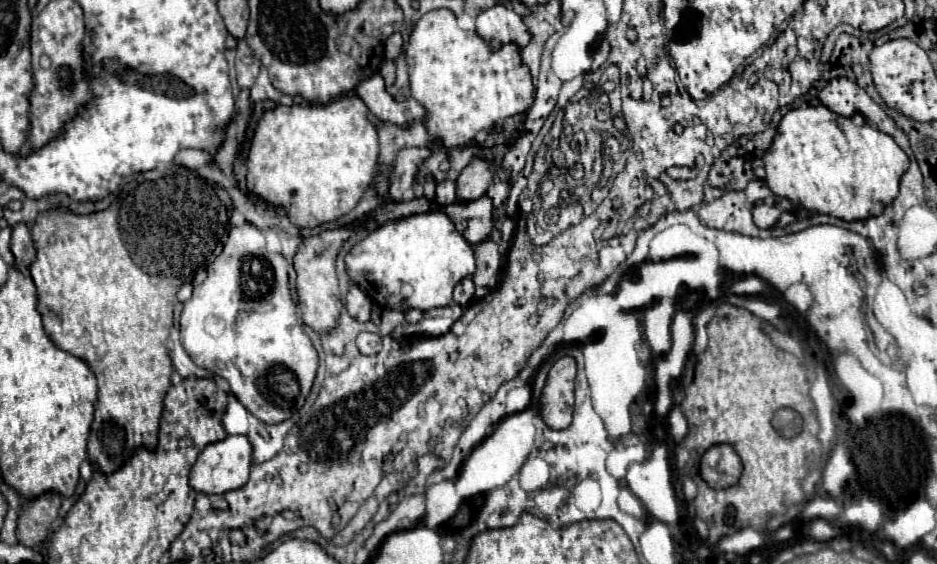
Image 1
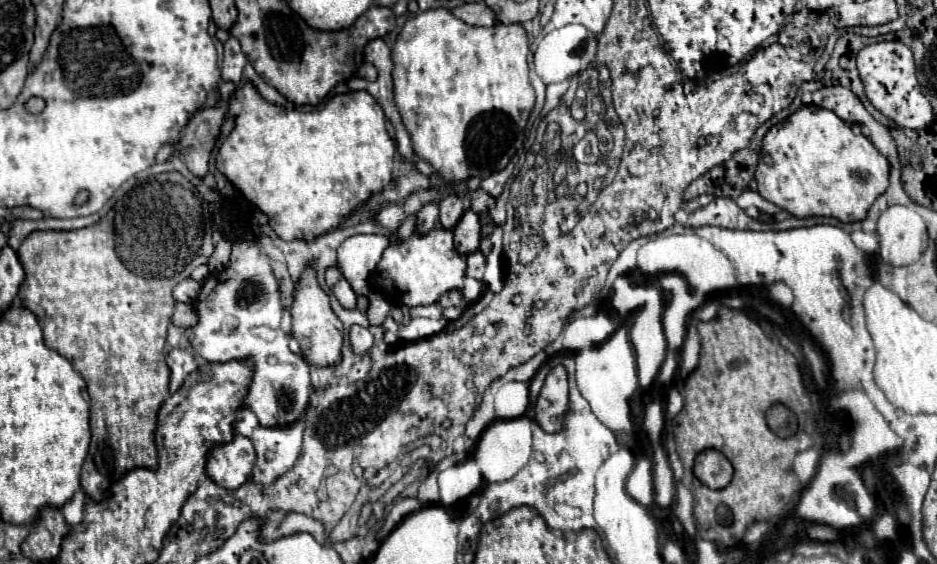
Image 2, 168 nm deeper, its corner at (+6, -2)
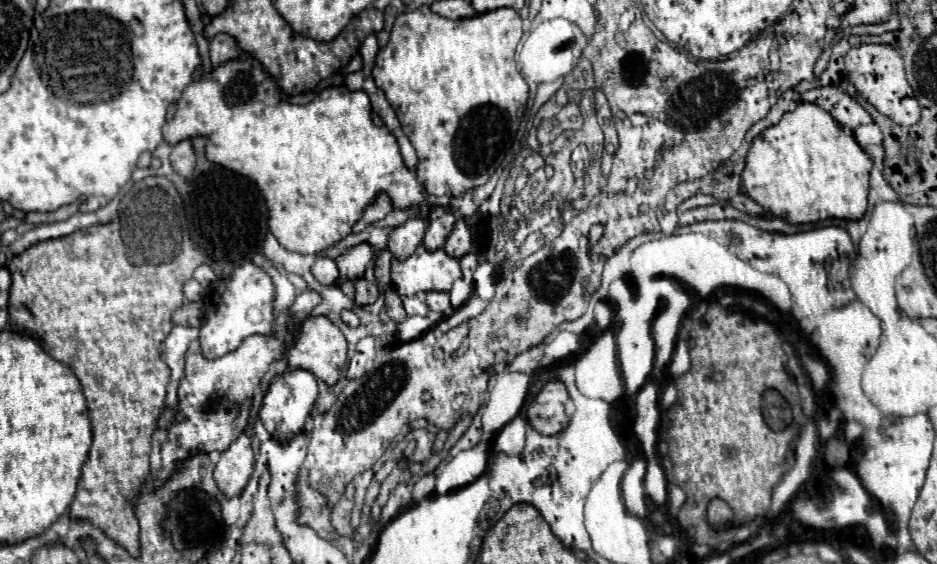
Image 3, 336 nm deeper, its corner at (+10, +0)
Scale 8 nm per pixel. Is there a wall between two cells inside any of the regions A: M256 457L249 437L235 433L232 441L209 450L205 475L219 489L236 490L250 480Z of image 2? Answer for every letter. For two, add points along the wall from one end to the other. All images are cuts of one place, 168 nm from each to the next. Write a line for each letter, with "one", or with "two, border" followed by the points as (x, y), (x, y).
A: one

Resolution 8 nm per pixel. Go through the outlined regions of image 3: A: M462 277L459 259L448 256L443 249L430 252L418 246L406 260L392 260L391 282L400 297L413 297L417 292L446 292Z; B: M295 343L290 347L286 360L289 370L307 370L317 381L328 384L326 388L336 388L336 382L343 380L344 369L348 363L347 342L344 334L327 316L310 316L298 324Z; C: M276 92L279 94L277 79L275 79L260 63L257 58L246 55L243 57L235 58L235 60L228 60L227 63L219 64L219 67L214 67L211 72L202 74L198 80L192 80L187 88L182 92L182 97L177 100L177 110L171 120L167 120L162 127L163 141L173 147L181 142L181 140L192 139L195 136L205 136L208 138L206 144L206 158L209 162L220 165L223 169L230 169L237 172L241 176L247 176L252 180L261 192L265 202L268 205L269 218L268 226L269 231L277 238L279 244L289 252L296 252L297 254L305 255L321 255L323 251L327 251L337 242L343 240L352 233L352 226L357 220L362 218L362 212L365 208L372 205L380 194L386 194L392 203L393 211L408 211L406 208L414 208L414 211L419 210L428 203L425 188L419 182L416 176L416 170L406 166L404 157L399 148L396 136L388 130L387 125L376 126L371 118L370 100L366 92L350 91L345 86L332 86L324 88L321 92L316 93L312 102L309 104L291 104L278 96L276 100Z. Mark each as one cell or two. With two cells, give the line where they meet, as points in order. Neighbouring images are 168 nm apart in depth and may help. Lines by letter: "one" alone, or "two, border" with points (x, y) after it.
A: one
B: one
C: one

